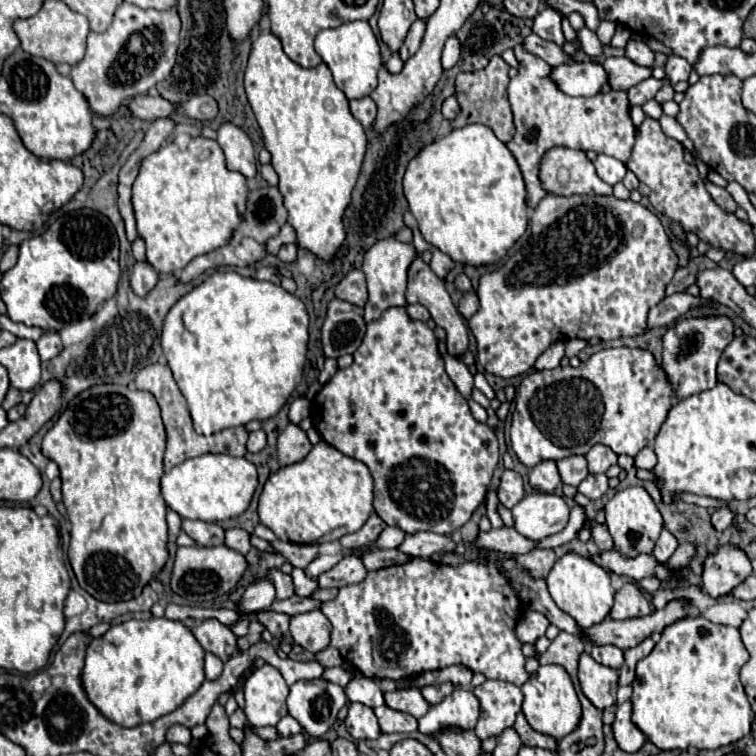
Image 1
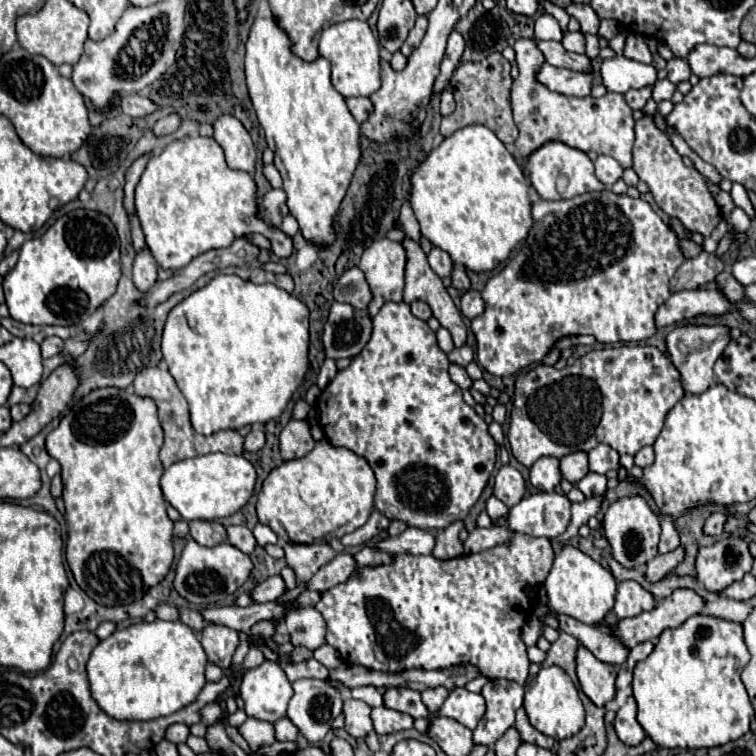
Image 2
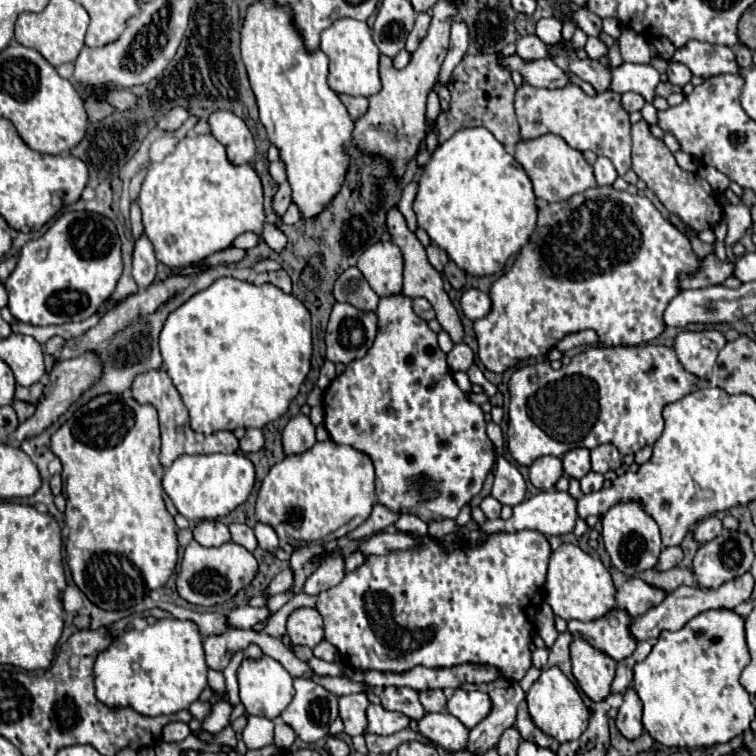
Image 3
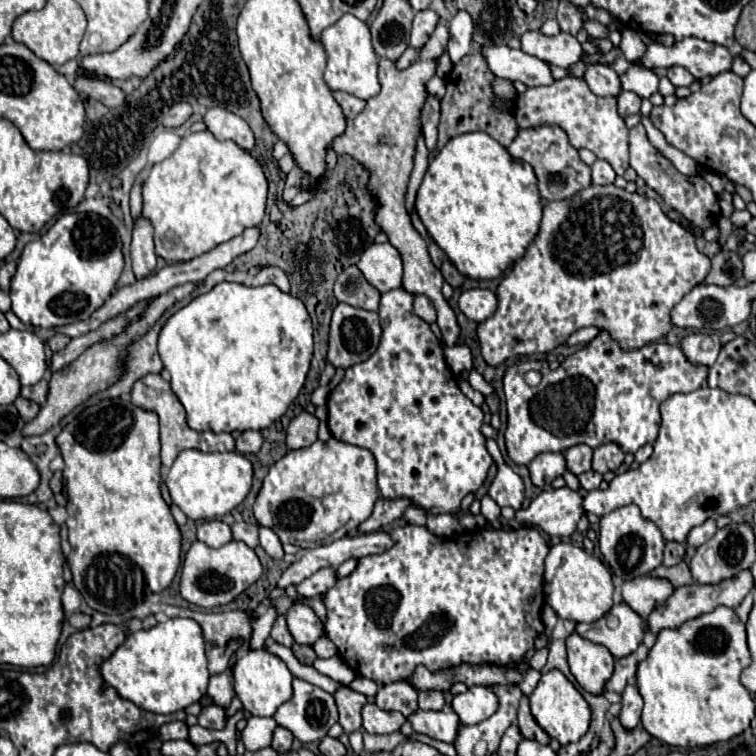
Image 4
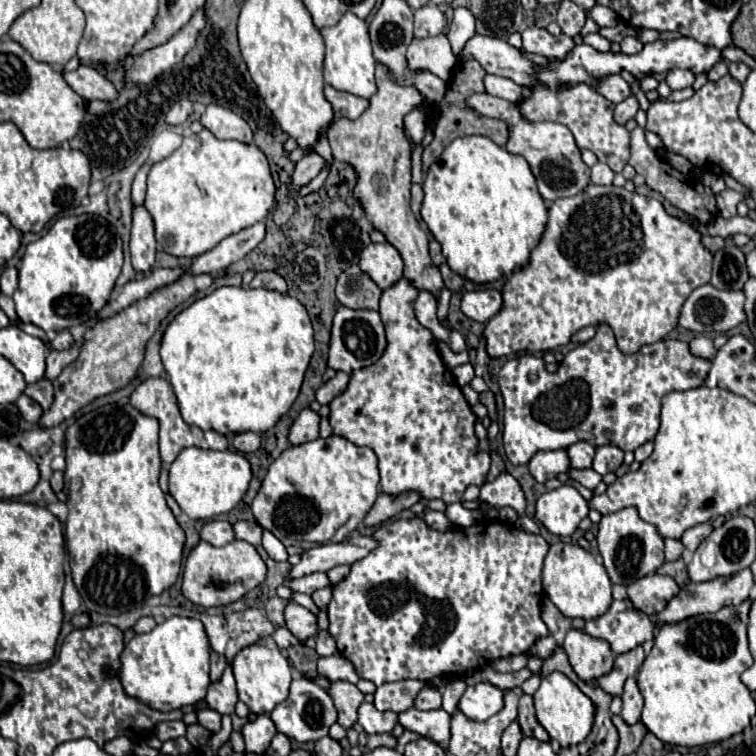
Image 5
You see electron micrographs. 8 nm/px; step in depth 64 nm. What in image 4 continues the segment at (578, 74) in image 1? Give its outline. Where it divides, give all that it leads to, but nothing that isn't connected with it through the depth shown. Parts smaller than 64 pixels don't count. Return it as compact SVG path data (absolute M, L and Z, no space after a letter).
M492 46L492 48L486 48L482 54L498 78L506 78L512 82L520 80L526 86L554 84L550 64L540 58L528 56L520 50L512 50L508 46Z

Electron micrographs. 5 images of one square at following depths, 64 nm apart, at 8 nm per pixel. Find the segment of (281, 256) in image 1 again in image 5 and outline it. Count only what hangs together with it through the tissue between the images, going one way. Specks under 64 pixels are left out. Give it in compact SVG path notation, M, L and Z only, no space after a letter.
M210 130L198 134L188 134L182 140L182 146L174 150L168 158L156 162L148 172L148 190L146 190L146 210L150 212L156 228L158 248L170 256L194 258L224 238L248 228L266 218L268 210L274 204L274 180L270 176L268 162L256 144L242 144L238 140L218 140Z

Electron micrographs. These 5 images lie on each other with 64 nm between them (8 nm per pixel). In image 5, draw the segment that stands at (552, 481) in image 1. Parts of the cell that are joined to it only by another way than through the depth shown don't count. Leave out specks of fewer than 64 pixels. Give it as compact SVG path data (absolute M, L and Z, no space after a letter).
M552 450L552 452L536 452L528 462L530 474L538 484L546 484L548 480L556 478L562 472L570 470L570 460L566 450Z

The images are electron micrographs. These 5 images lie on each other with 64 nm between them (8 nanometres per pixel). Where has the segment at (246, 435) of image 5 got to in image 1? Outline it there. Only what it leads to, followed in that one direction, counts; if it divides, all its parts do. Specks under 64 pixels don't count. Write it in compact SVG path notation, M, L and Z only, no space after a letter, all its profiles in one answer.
M260 428L256 432L250 432L248 438L248 452L260 452L266 446L266 432Z

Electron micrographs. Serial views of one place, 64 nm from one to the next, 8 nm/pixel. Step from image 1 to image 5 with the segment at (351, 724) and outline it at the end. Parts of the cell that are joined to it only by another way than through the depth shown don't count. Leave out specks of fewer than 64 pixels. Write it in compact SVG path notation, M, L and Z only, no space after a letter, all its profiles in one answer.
M342 680L332 682L328 692L338 710L338 724L344 730L354 728L358 724L358 708L364 702L364 694L354 684L348 684Z

